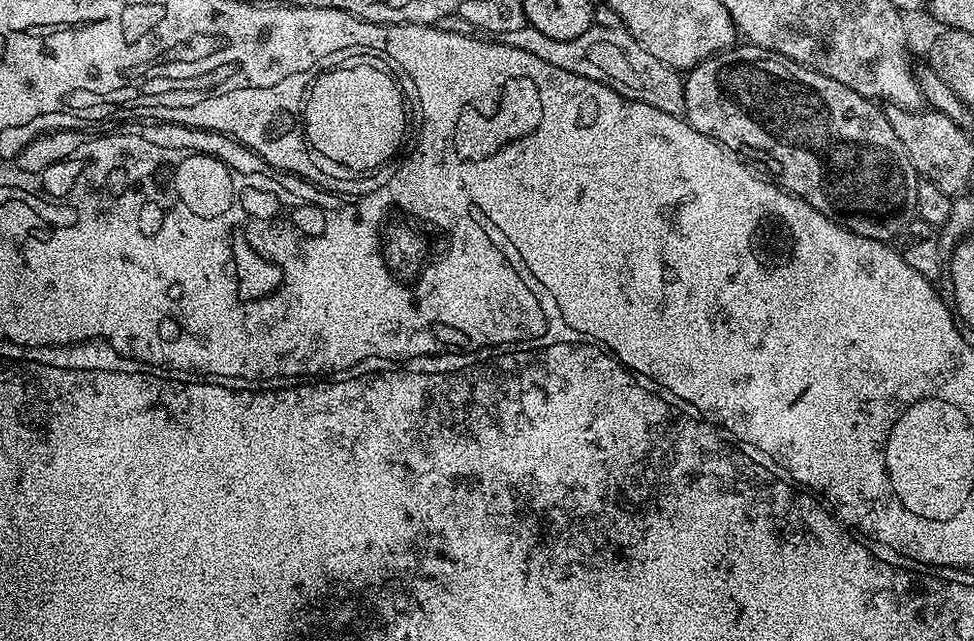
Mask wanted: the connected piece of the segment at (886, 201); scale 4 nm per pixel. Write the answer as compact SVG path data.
M747 42L727 52L717 52L691 69L683 81L686 98L683 117L694 130L714 138L745 161L761 164L763 171L784 191L805 200L843 228L859 236L892 242L916 216L915 166L908 161L885 109L850 90L850 86L842 86L842 82L834 82L834 78L826 78L783 56L766 54L757 44Z

